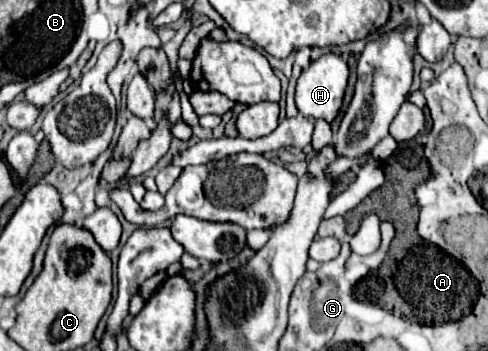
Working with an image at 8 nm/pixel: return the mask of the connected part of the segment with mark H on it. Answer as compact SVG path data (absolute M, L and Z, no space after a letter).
M323 54L321 58L313 60L311 66L307 70L303 70L303 74L297 80L297 92L295 92L297 110L307 118L315 118L315 120L321 118L321 120L333 122L335 116L339 114L339 108L341 108L341 102L343 102L347 78L349 78L347 62L341 56Z

